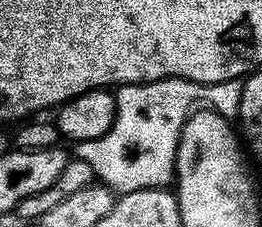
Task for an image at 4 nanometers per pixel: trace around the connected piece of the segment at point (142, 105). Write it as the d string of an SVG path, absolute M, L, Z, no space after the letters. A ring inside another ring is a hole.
M155 80L145 84L121 84L115 89L116 121L102 138L76 144L75 159L90 162L96 180L113 193L143 188L167 189L176 174L178 142L188 117L197 106L207 106L220 116L235 117L242 102L243 83L195 84L189 80Z

